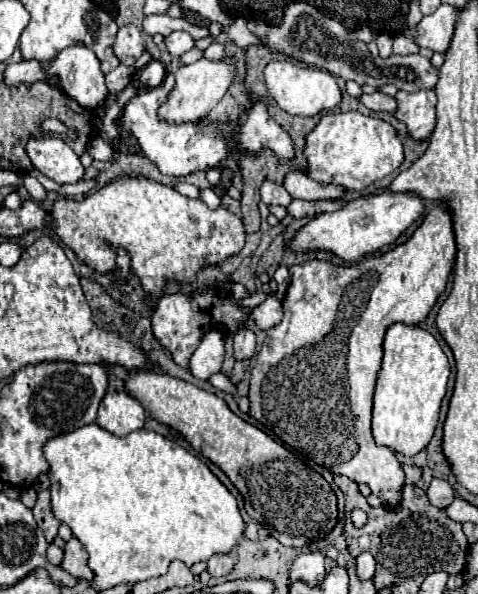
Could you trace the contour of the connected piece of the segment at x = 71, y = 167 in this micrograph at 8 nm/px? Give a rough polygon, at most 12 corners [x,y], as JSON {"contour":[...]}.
{"contour":[[56,136],[30,138],[26,152],[38,172],[76,184],[84,166]]}

